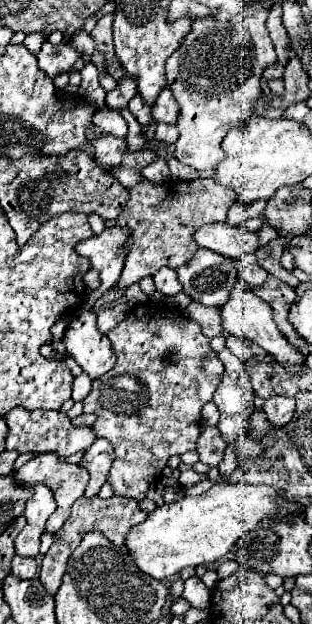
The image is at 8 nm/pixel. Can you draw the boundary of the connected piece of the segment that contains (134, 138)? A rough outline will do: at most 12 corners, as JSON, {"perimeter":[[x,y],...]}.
{"perimeter":[[121,109],[120,114],[128,124],[126,137],[132,151],[143,149],[145,143],[141,124],[129,111]]}

